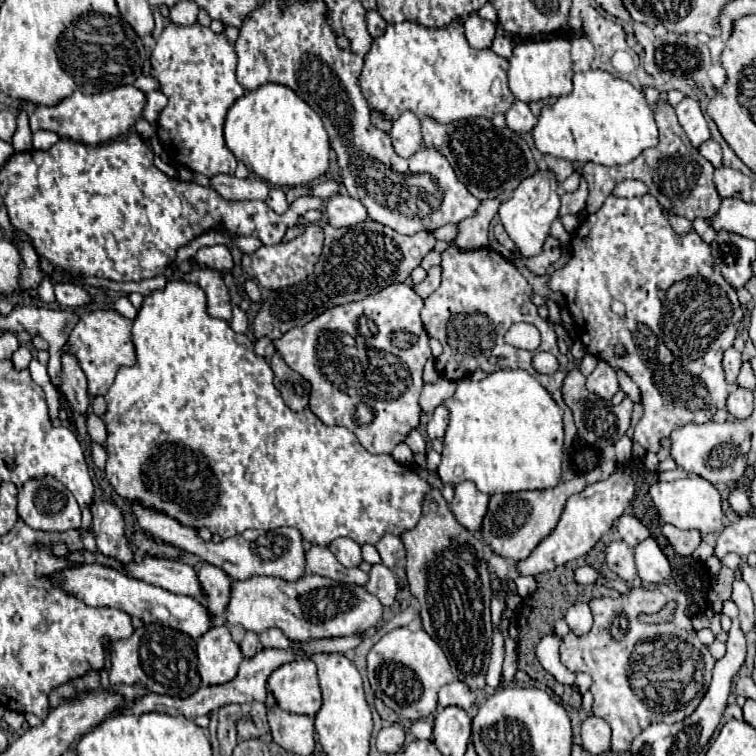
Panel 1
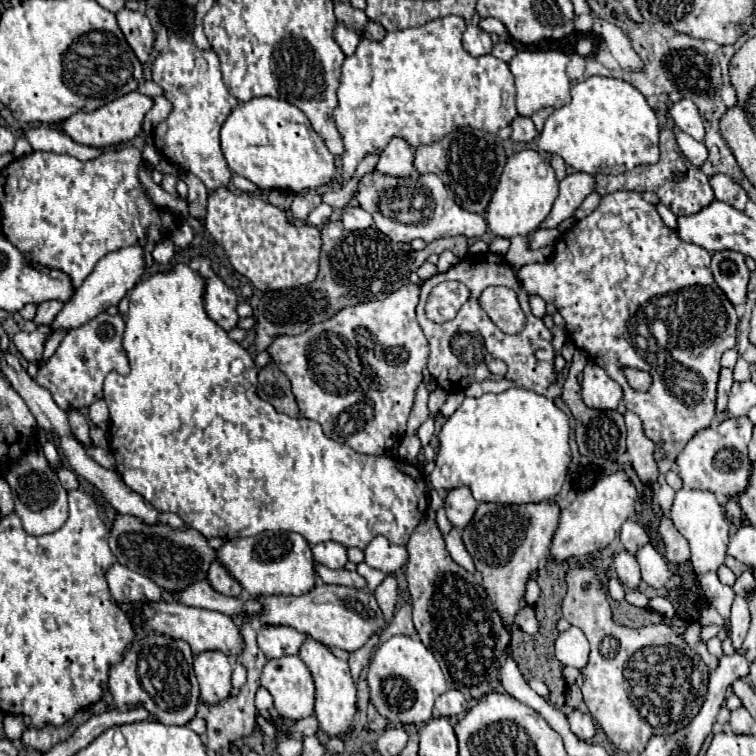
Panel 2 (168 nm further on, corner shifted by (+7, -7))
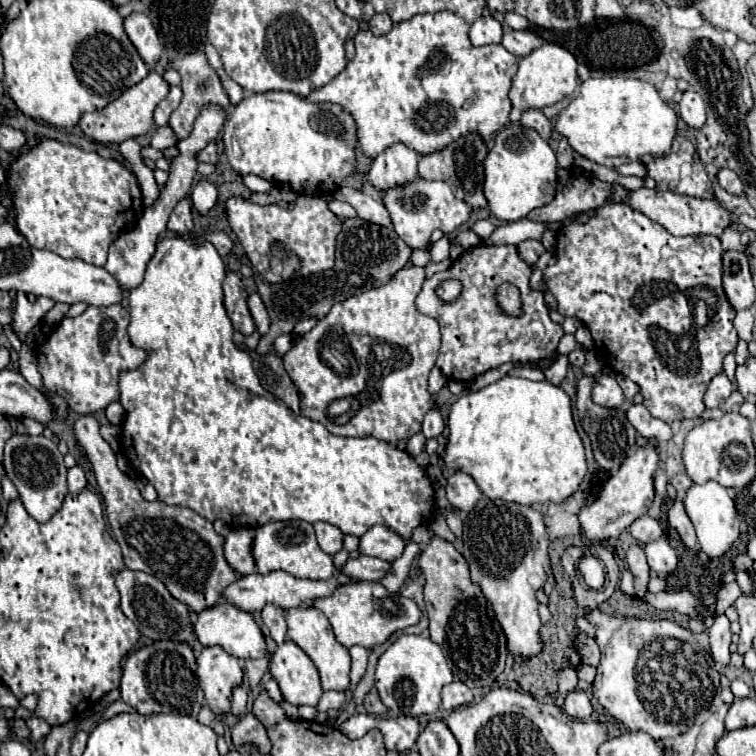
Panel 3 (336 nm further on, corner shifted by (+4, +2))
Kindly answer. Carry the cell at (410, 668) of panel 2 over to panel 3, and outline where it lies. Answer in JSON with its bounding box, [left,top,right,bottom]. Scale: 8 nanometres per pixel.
[375,633,453,715]

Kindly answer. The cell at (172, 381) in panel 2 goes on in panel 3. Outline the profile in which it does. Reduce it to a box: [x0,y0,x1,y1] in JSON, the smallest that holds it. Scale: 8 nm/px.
[119,237,435,537]

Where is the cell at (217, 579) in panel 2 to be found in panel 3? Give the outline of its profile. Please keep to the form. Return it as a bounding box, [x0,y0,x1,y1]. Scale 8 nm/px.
[223,527,255,575]

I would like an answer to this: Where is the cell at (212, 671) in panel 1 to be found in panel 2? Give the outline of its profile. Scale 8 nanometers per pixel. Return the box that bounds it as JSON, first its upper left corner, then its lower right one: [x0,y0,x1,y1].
[194,652,232,704]

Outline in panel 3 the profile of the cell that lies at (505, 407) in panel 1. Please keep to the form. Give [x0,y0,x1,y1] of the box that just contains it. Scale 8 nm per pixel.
[443,375,587,505]

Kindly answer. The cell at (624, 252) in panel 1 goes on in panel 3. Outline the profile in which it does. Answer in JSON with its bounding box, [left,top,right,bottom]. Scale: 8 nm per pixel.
[543,183,737,423]

